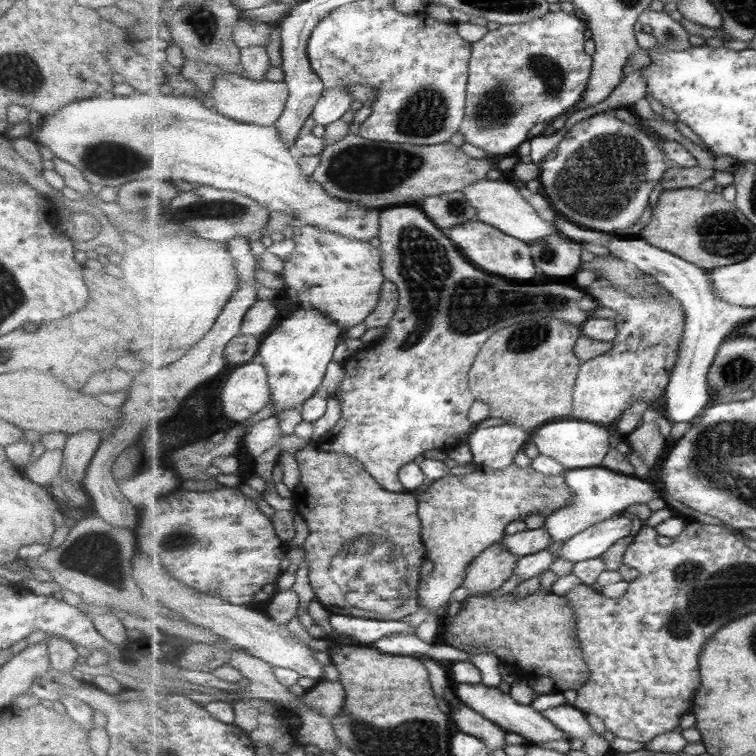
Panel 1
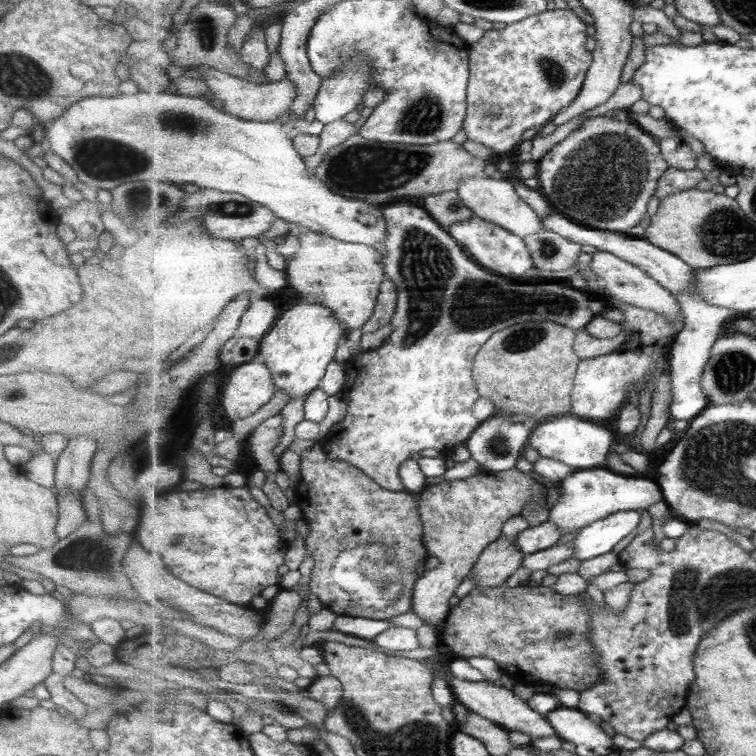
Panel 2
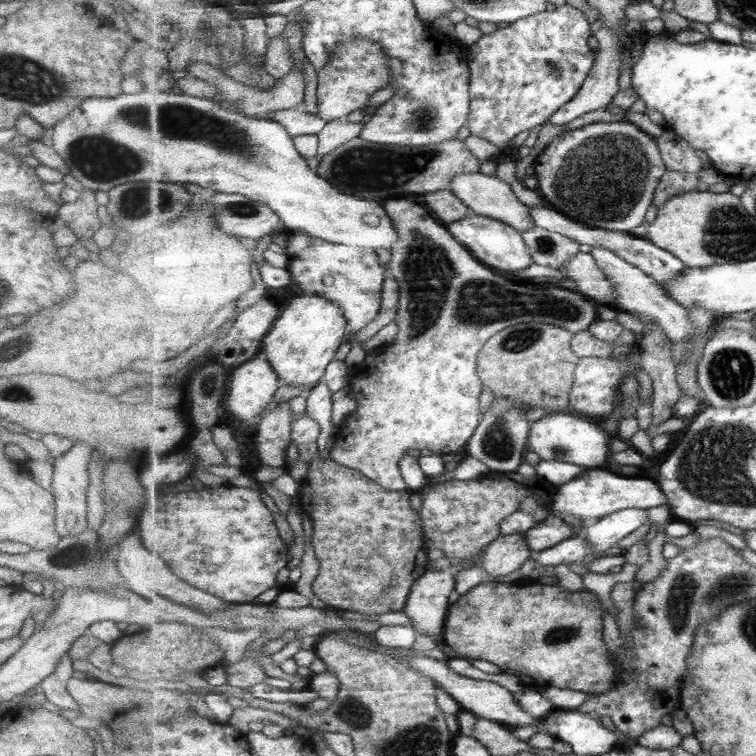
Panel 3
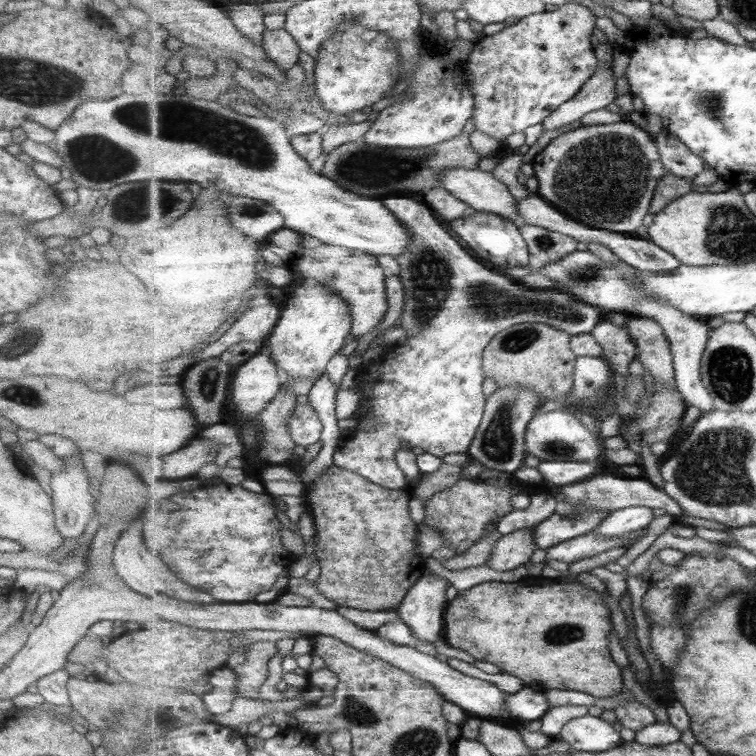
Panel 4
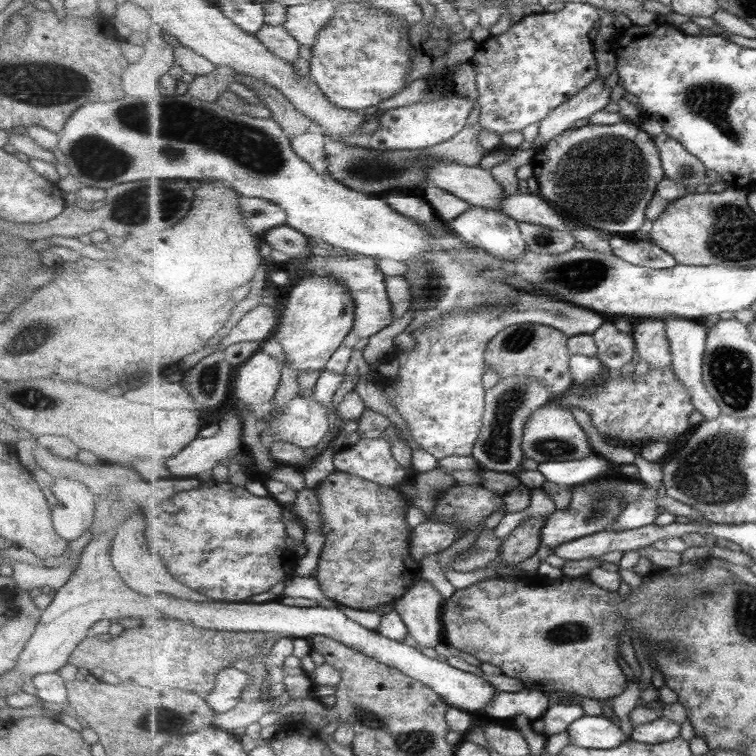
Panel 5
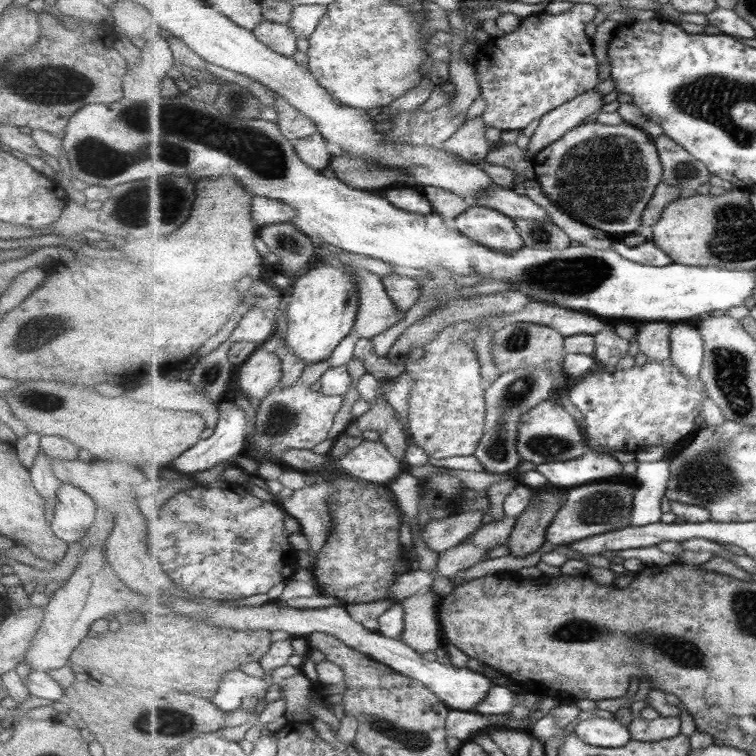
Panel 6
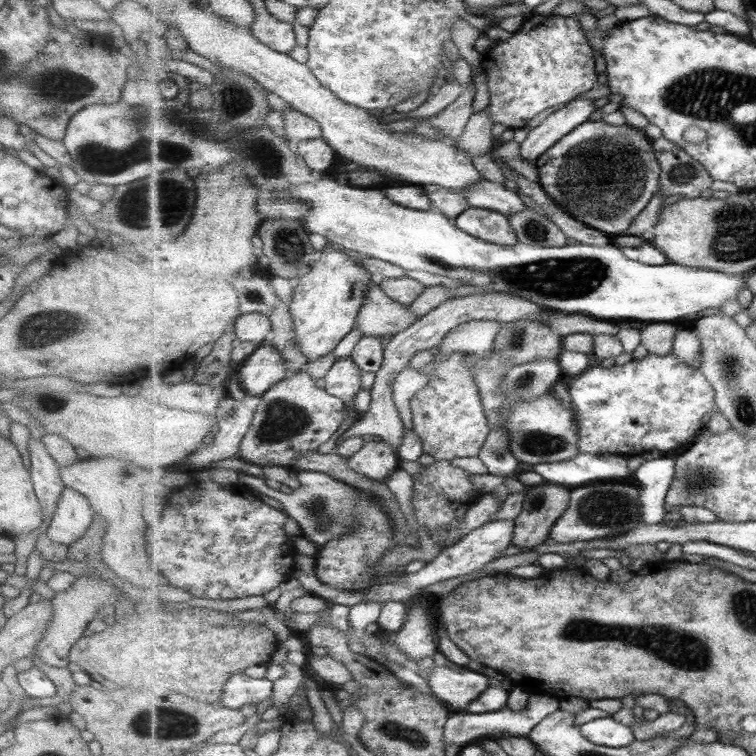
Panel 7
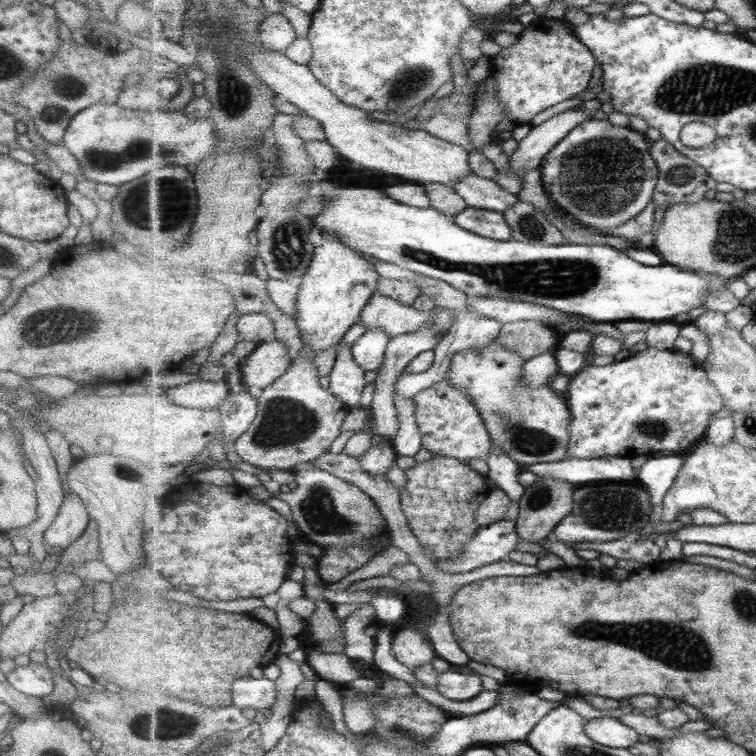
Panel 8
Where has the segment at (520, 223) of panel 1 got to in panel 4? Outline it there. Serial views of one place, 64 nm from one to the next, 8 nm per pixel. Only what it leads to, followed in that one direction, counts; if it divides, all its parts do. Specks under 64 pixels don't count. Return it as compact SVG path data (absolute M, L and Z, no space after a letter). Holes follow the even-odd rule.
M480 168L445 170L441 174L441 186L468 203L477 212L499 214L518 226L522 225L518 222L519 207L515 195L492 172L483 172Z

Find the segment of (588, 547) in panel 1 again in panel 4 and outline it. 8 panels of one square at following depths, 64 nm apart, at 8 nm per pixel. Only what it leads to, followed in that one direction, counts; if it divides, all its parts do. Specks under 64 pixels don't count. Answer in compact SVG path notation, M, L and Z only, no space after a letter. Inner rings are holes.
M633 506L611 513L594 532L603 538L617 538L639 529L647 529L653 520L654 510L649 506Z

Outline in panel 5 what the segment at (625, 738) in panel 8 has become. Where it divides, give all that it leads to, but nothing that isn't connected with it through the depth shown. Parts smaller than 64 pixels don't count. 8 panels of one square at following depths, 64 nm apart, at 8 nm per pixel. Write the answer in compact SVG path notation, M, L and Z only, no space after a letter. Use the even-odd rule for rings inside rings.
M582 715L573 721L567 728L570 744L597 750L610 750L617 748L630 736L625 736L620 727L612 722L612 717L603 715Z

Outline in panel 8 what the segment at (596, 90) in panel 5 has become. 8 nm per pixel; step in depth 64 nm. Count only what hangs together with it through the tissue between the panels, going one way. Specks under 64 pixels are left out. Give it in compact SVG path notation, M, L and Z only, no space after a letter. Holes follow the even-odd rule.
M579 105L551 117L549 120L539 125L535 125L527 135L527 138L524 138L520 142L517 150L509 156L511 159L511 167L513 167L511 174L503 174L503 172L499 172L499 170L497 170L497 176L495 176L493 180L497 181L505 191L520 194L524 185L524 183L521 182L521 179L526 178L527 172L541 168L543 161L545 160L545 156L547 156L551 150L563 141L565 136L571 133L573 128L577 128L579 124L583 124L587 122L587 120L588 115L583 112L582 106Z

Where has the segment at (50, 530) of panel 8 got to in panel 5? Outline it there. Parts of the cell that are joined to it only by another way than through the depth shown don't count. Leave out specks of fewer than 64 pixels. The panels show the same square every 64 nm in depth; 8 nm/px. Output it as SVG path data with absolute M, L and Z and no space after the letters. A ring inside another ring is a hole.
M54 478L50 490L57 500L50 512L53 531L67 542L79 538L93 523L96 498L72 478Z

